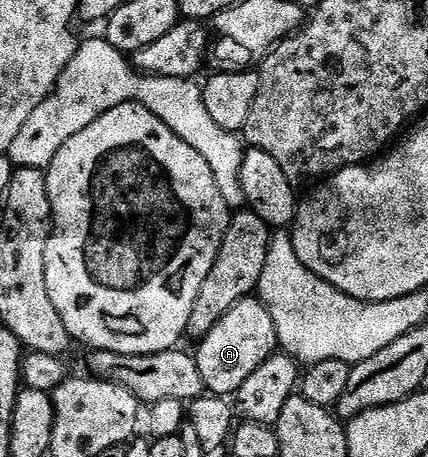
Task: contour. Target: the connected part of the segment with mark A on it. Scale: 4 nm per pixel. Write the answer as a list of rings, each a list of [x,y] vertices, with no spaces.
[[[246,298],[235,302],[223,318],[198,343],[195,359],[199,366],[206,391],[210,395],[230,397],[236,395],[239,386],[251,376],[252,371],[274,355],[277,343],[275,322],[271,322],[271,314],[257,298]]]

